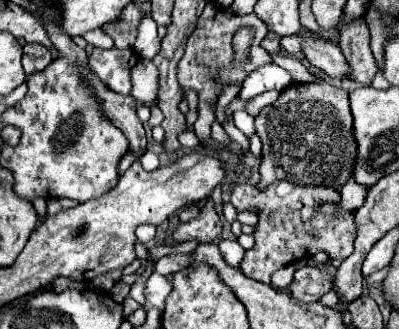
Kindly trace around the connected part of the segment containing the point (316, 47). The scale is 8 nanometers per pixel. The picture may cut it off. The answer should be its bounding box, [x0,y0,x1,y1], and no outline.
[302,32,350,80]

